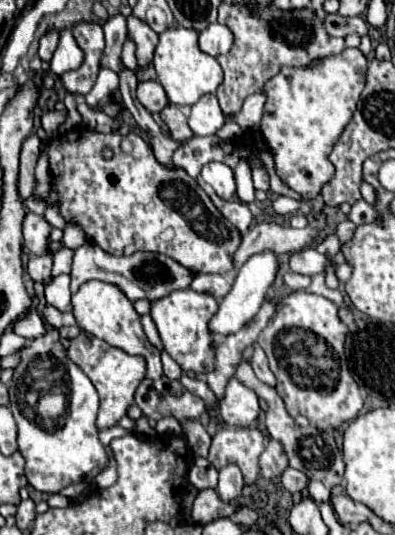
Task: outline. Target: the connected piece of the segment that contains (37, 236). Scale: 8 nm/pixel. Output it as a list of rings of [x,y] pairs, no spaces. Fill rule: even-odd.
[[[32,211],[26,213],[24,223],[22,223],[22,231],[24,231],[24,247],[32,253],[44,253],[48,247],[48,235],[52,231],[52,225],[42,217],[36,215]]]

